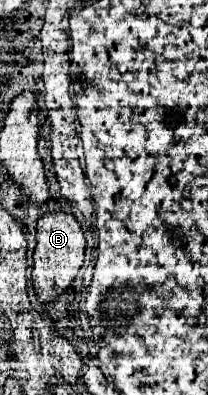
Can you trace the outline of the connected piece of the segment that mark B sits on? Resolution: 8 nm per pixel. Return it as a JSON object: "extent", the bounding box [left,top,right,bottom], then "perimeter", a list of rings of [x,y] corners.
{"extent":[32,211,84,303],"perimeter":[[[48,211],[38,219],[38,243],[34,249],[34,269],[32,281],[38,293],[38,301],[46,303],[56,299],[64,289],[68,289],[84,261],[84,231],[72,213]]]}

